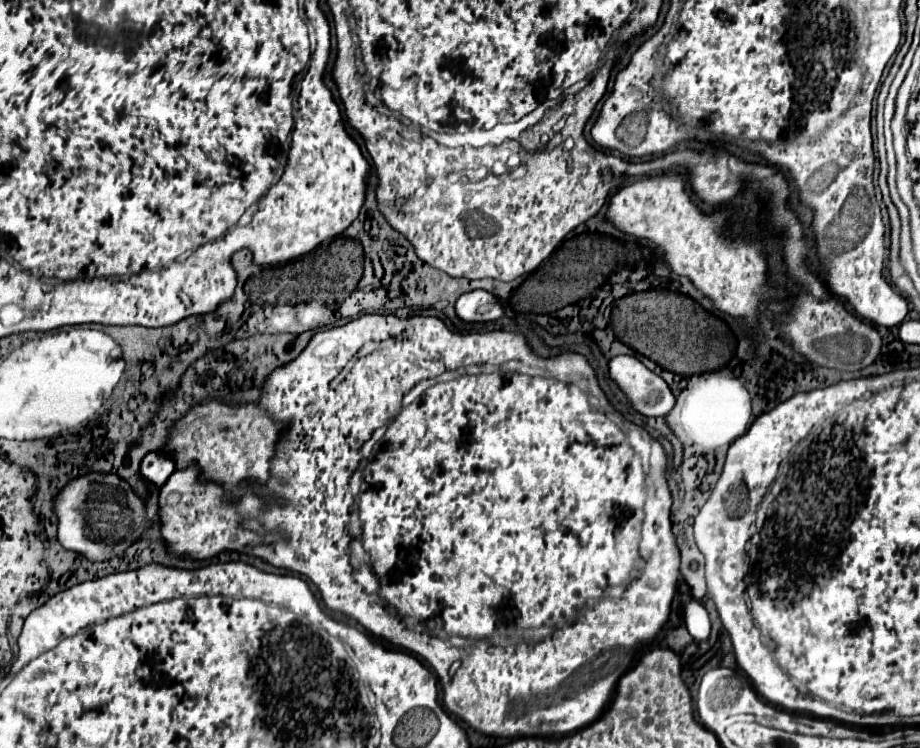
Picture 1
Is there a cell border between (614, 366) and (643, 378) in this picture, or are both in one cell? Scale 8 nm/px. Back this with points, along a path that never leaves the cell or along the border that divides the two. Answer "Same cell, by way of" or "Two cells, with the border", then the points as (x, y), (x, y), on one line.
Same cell, by way of (640, 374)

